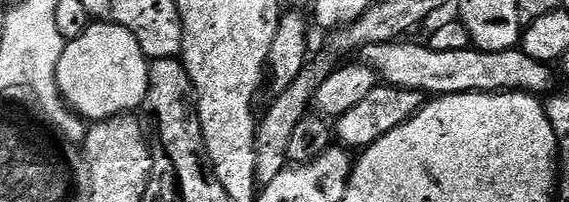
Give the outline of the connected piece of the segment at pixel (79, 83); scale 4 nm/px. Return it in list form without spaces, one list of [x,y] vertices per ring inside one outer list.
[[[97,21],[95,24],[88,27],[86,32],[82,32],[82,36],[78,36],[78,40],[67,43],[62,52],[62,60],[58,60],[57,68],[57,84],[60,85],[60,96],[65,103],[72,108],[85,120],[92,122],[102,122],[105,118],[119,118],[127,115],[129,112],[136,112],[143,107],[146,96],[148,95],[148,67],[150,65],[149,59],[145,58],[142,48],[138,44],[136,35],[130,33],[126,28],[115,26],[113,22]]]

